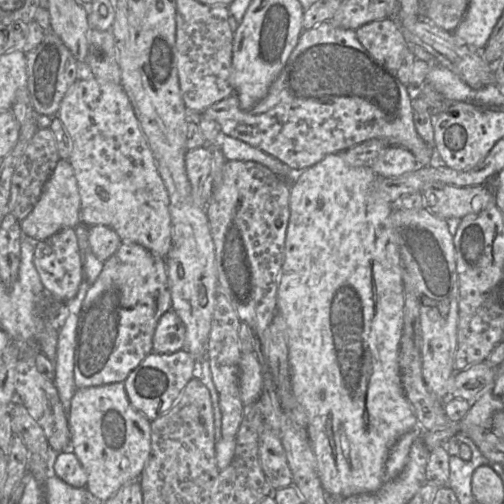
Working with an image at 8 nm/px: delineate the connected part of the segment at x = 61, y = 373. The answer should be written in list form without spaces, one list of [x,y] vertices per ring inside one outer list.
[[[83,271],[83,281],[80,284],[78,293],[73,299],[64,303],[69,310],[69,316],[58,333],[57,352],[54,362],[54,384],[67,414],[76,389],[73,373],[75,330],[83,301],[90,286],[84,278]]]

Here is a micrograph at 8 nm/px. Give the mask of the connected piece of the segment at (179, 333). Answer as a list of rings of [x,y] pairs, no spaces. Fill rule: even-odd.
[[[171,309],[162,315],[152,338],[152,352],[173,354],[185,349],[185,327],[178,315]]]

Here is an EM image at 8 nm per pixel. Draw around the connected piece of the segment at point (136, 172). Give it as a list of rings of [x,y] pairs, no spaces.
[[[82,75],[66,92],[55,117],[63,123],[72,139],[72,152],[68,161],[74,169],[79,188],[80,223],[87,227],[109,227],[118,234],[122,243],[139,244],[153,255],[165,259],[171,248],[169,196],[122,86]]]

